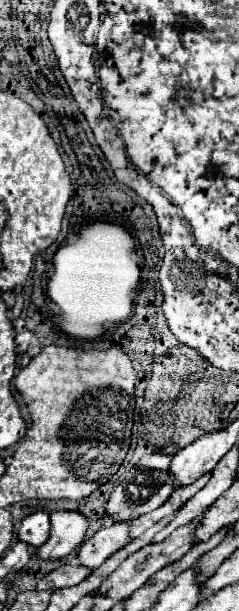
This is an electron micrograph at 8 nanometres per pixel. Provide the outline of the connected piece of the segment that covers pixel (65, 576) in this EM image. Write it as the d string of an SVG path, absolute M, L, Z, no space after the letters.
M63 565L57 571L51 571L37 583L37 591L45 589L63 589L73 587L89 577L89 569L81 569L81 565Z

